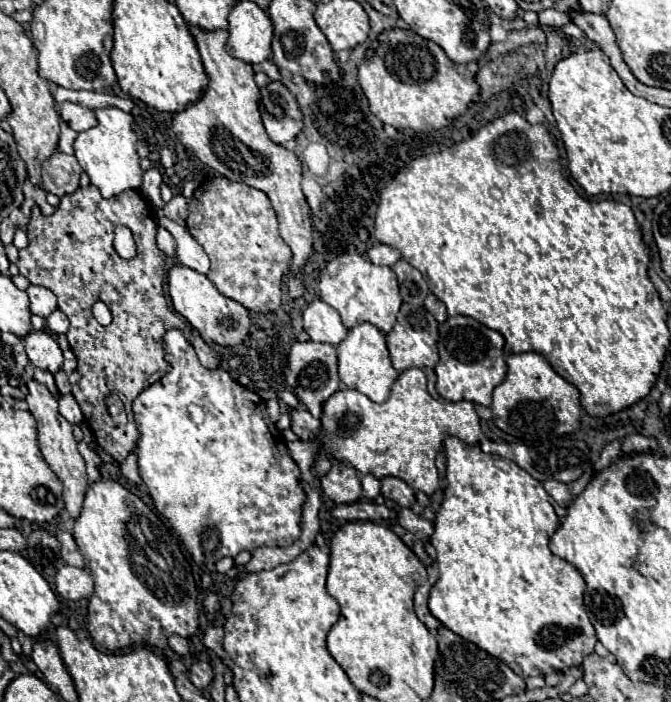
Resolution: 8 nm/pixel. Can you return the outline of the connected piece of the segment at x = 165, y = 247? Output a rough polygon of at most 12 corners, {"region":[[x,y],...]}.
{"region":[[157,227],[157,245],[165,255],[175,257],[173,235]]}

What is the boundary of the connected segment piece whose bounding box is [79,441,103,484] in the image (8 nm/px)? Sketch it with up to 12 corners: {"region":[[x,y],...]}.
{"region":[[79,443],[79,453],[85,459],[89,484],[99,479],[103,459],[87,443]]}

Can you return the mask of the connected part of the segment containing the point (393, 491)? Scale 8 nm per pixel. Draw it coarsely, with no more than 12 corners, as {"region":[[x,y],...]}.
{"region":[[397,477],[381,479],[381,495],[399,507],[415,503],[411,487]]}

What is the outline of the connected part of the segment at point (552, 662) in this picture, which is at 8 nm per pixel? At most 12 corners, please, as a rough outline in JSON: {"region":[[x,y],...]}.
{"region":[[445,437],[431,615],[523,679],[597,635],[559,519]]}

